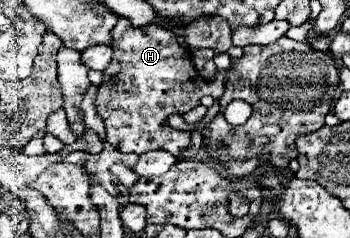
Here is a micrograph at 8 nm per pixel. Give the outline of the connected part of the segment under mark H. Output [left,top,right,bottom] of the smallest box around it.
[97,19,215,159]

